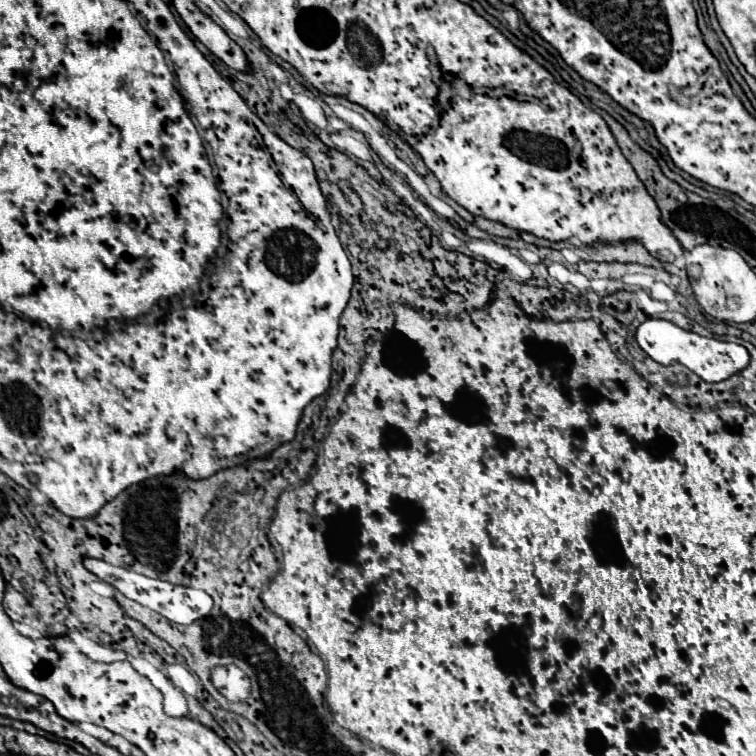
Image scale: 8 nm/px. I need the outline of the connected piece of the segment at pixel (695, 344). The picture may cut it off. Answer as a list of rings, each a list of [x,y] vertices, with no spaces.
[[[647,318],[645,322],[639,324],[635,332],[637,344],[659,364],[671,366],[673,362],[679,362],[693,370],[699,378],[705,382],[721,382],[737,372],[741,372],[749,364],[749,352],[741,344],[731,344],[715,338],[705,338],[695,332],[683,330],[679,326],[673,326],[669,320],[659,320],[659,318]]]

